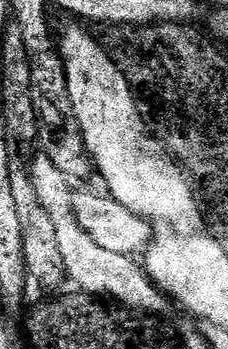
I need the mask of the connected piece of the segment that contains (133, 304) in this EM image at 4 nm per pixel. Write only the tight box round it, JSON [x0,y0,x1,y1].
[29,154,169,314]

